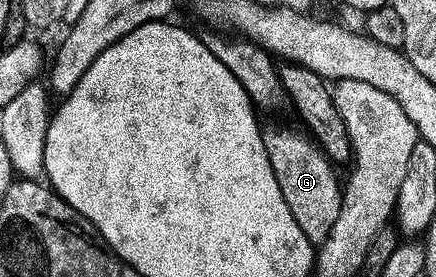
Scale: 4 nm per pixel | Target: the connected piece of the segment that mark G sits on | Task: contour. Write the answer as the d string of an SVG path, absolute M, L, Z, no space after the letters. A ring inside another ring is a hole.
M283 127L266 128L263 142L289 211L293 212L297 225L312 245L321 247L331 237L343 206L343 185L335 175L334 164L318 144L301 131Z

